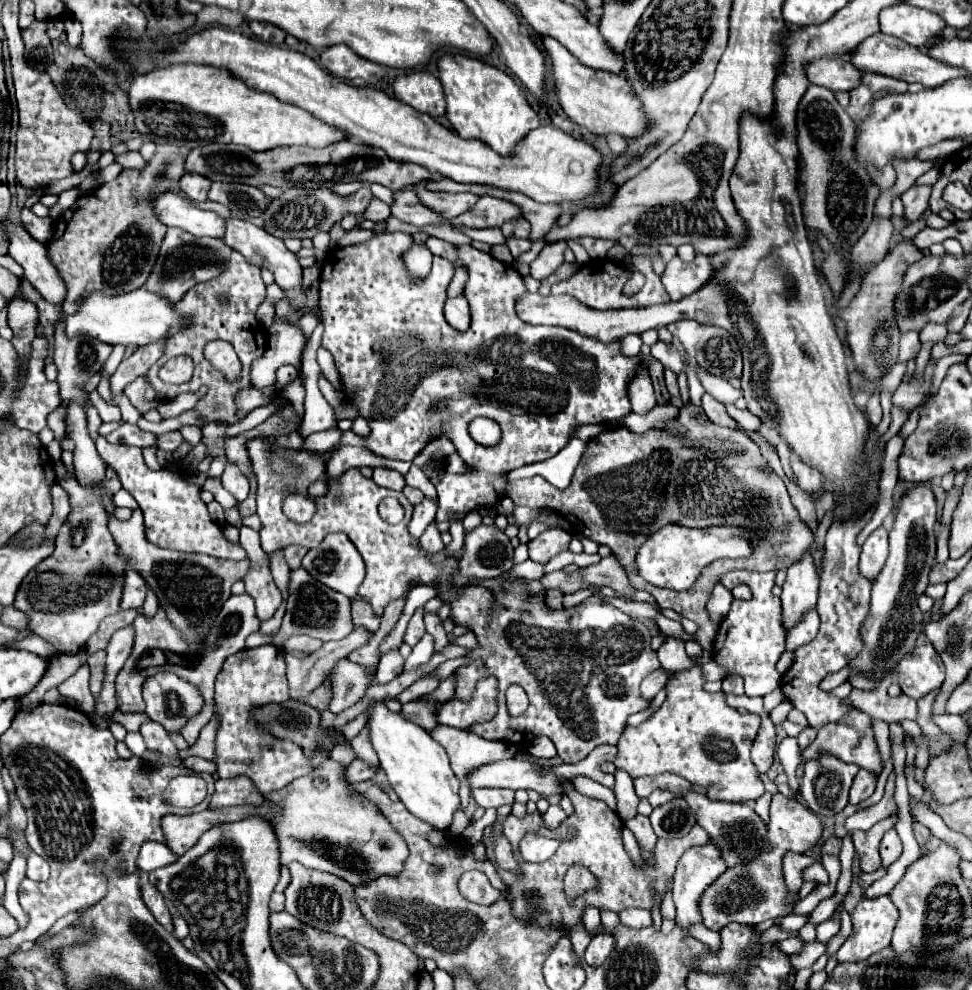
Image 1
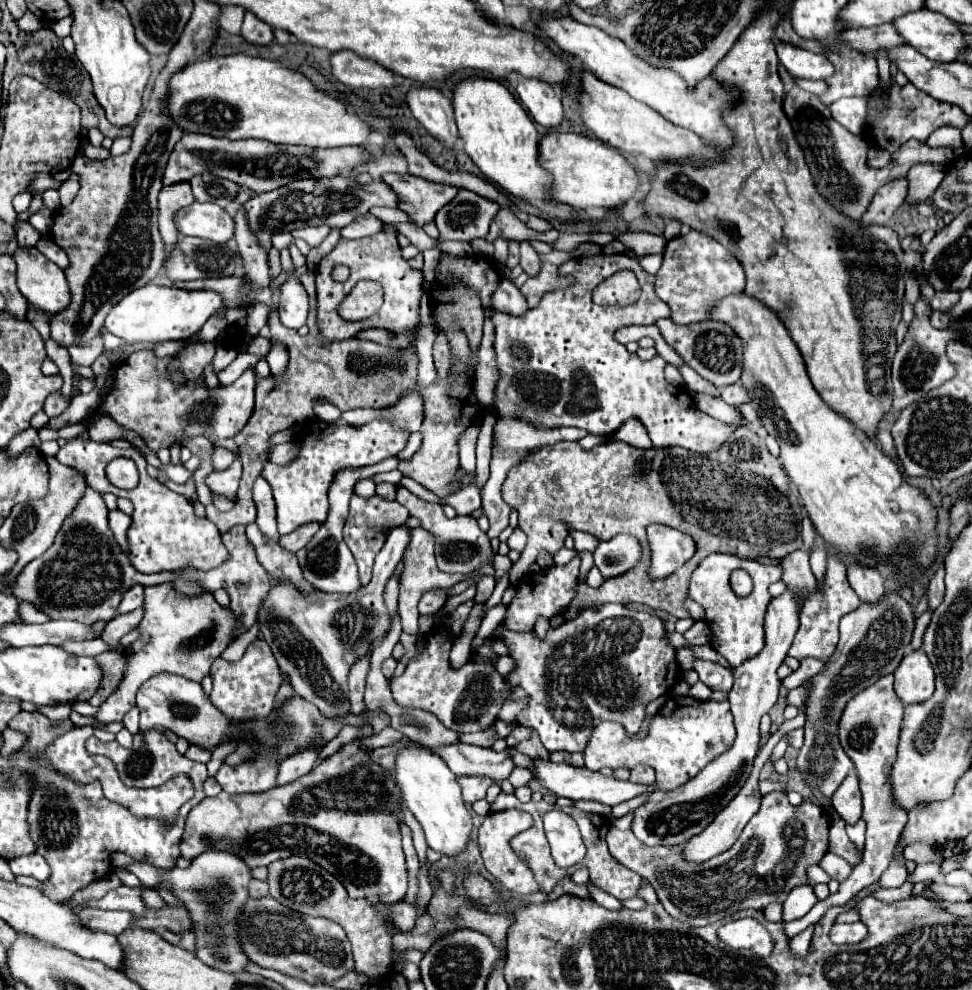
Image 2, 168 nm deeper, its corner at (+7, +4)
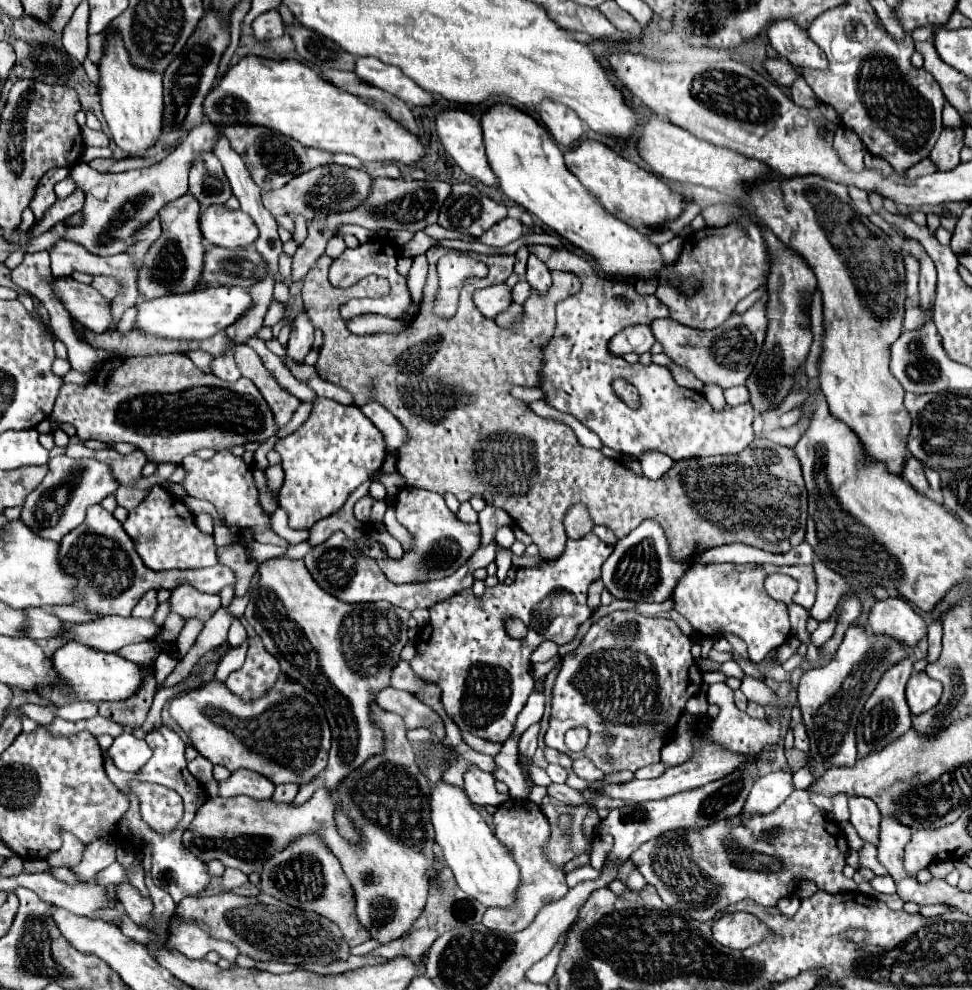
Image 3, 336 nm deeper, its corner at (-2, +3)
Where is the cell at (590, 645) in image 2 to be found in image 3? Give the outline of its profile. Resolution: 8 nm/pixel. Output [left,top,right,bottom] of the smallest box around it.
[545,611,701,773]

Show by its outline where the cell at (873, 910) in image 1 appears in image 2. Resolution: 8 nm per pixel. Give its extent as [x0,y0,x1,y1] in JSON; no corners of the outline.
[832,922,868,944]

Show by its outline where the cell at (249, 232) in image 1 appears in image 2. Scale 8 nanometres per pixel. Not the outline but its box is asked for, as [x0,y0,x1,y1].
[280,276,308,330]

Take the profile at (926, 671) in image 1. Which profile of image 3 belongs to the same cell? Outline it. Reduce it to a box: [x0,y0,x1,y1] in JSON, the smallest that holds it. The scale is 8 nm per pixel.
[905,671,941,715]

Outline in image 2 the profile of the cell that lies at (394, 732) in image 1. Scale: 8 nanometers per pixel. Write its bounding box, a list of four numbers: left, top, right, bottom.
[394,744,472,858]

